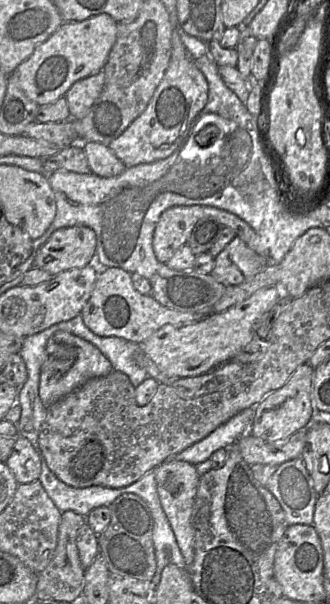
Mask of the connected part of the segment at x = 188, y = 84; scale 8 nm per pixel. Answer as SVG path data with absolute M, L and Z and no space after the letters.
M176 28L172 31L172 55L162 80L144 111L107 146L126 167L151 163L169 157L182 144L191 122L208 100L208 82L196 67Z

